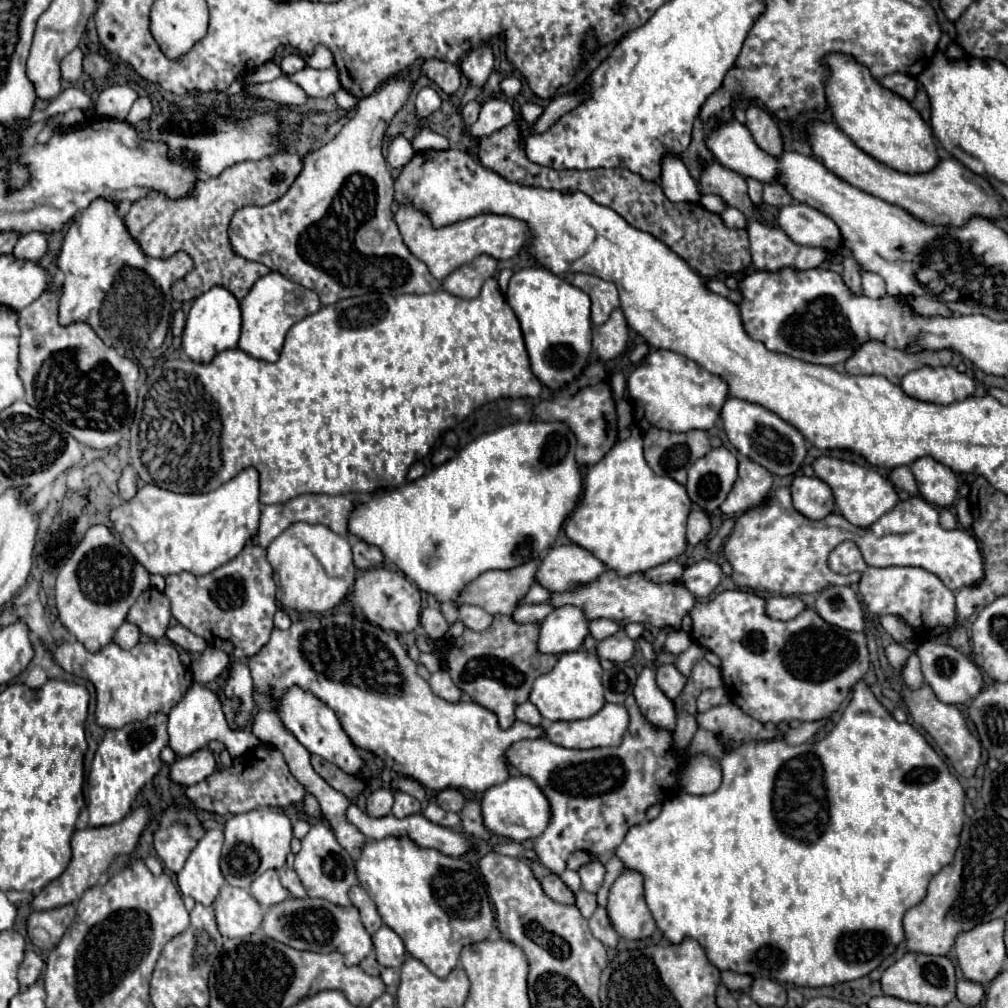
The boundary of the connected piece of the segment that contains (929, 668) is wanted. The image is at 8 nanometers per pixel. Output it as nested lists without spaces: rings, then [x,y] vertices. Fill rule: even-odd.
[[[926,641],[920,645],[918,649],[918,659],[922,663],[922,675],[924,681],[932,687],[934,695],[942,701],[942,703],[964,703],[968,699],[972,699],[980,689],[982,689],[982,675],[978,671],[978,667],[958,649],[954,649],[952,645],[944,645],[944,643],[932,643]]]

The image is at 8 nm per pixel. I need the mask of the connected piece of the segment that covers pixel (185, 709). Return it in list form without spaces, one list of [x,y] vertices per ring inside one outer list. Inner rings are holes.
[[[192,683],[192,687],[186,691],[184,699],[170,711],[170,715],[168,715],[168,735],[170,735],[168,745],[180,757],[192,755],[194,751],[206,747],[212,739],[222,741],[228,747],[228,753],[234,759],[240,757],[240,755],[244,755],[252,747],[258,747],[260,745],[260,739],[256,739],[252,735],[252,731],[234,731],[234,729],[228,727],[226,717],[222,713],[222,707],[220,707],[220,701],[218,701],[216,693],[212,693],[210,689],[206,689],[200,683]]]

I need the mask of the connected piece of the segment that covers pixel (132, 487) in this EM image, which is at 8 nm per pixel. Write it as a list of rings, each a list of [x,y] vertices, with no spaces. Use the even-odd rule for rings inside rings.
[[[130,465],[124,467],[124,471],[120,475],[120,481],[118,481],[118,489],[120,489],[120,497],[126,499],[126,501],[136,495],[136,473]]]

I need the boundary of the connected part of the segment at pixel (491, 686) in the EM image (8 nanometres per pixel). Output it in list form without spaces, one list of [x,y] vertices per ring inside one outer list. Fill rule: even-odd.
[[[494,615],[492,625],[486,631],[470,631],[466,629],[462,637],[454,639],[448,657],[446,671],[452,681],[472,697],[472,701],[482,707],[494,711],[498,715],[498,723],[502,729],[508,729],[514,723],[514,709],[528,701],[532,683],[552,671],[558,657],[542,655],[536,649],[538,639],[538,623],[532,625],[516,625],[508,615]]]

